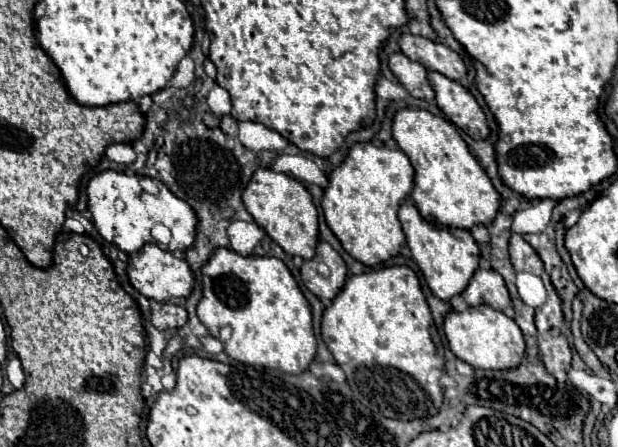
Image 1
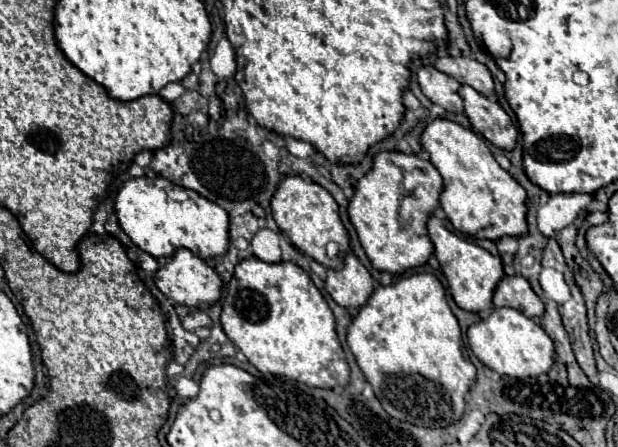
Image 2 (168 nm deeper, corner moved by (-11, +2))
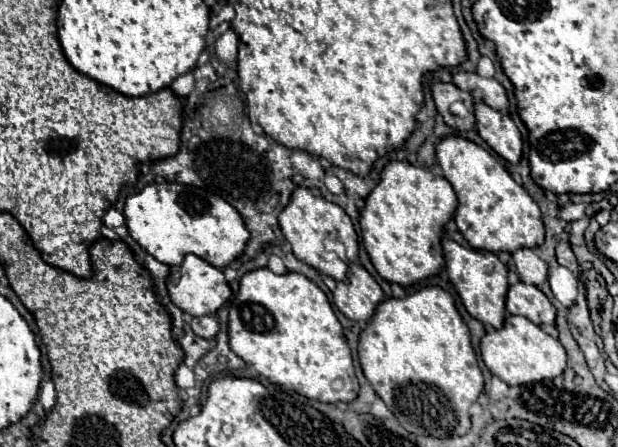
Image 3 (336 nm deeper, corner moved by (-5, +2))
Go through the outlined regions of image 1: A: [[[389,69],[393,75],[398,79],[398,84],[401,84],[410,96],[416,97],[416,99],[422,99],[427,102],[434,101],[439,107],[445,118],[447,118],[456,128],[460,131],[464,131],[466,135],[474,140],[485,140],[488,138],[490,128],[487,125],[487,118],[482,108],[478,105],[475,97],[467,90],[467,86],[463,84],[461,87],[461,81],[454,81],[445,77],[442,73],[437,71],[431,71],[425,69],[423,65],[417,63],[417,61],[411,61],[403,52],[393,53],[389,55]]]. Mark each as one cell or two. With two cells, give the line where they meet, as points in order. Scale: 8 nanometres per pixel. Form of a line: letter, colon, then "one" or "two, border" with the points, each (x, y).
A: two, border (428, 70), (426, 79), (434, 93), (433, 100)

